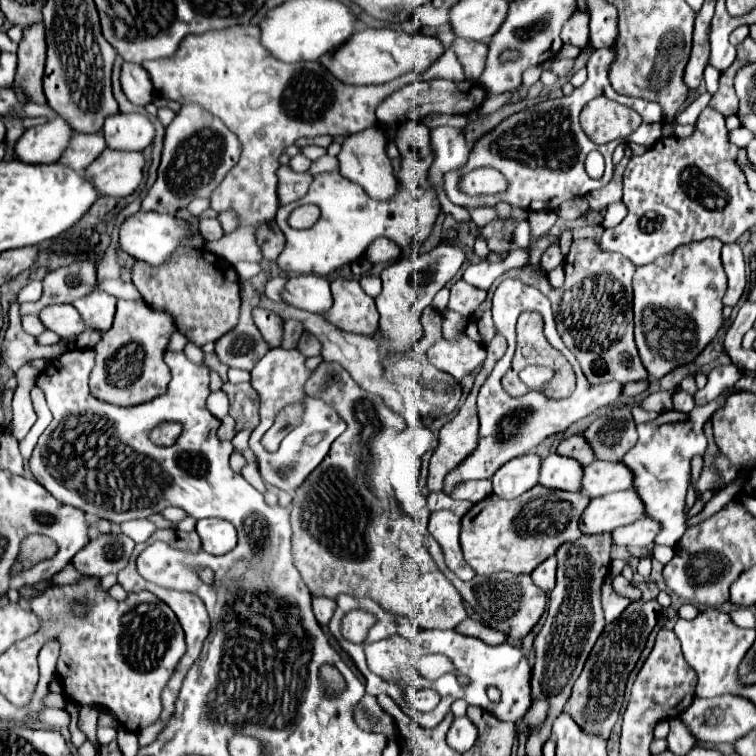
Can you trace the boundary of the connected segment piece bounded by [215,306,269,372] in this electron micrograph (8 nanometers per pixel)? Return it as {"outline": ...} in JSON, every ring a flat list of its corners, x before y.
{"outline":[[245,306,241,310,239,324,215,342,215,352,225,366,249,372,269,352,269,344,255,328,251,314,245,314]]}

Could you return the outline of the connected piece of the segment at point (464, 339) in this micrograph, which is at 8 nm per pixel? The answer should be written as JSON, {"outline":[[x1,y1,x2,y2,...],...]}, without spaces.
{"outline":[[461,330,459,336,453,338,453,340,441,338,439,342,435,342,427,350,427,358,429,358,429,362,437,370,447,372,457,382,461,382,463,376,471,374,471,372,483,364,485,348,477,346,477,342,473,342,465,334,465,330]]}

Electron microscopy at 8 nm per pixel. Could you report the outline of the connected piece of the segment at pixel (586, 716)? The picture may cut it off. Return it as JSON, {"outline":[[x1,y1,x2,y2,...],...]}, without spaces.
{"outline":[[657,600,651,602,631,602,623,614,605,626,603,634,599,636,597,644,593,646,585,668,581,672,581,676,577,678,575,686,573,686,573,694,567,700,563,712,567,712,581,730,585,732,597,732,601,734,605,740,609,738,609,732,613,728,613,724,617,722,621,704,623,704,623,690,629,678,629,672,635,668,635,662,641,656,641,650,645,648,647,636,651,634,653,626,657,624,657,620,661,618,661,606]]}

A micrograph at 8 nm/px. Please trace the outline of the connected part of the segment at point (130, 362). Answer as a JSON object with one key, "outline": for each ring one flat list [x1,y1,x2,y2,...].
{"outline":[[117,302,117,314,111,330,95,344,95,368,91,372,91,394,115,406,137,406,165,394,171,380,169,368,163,362,169,336,175,332,175,322,167,312,149,308,145,302]]}

